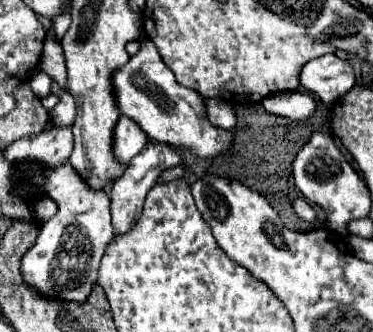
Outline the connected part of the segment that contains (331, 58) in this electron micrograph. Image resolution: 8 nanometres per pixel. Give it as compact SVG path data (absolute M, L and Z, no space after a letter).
M335 53L309 61L301 71L301 87L317 95L323 103L341 99L355 85L355 71L349 59L339 59Z

